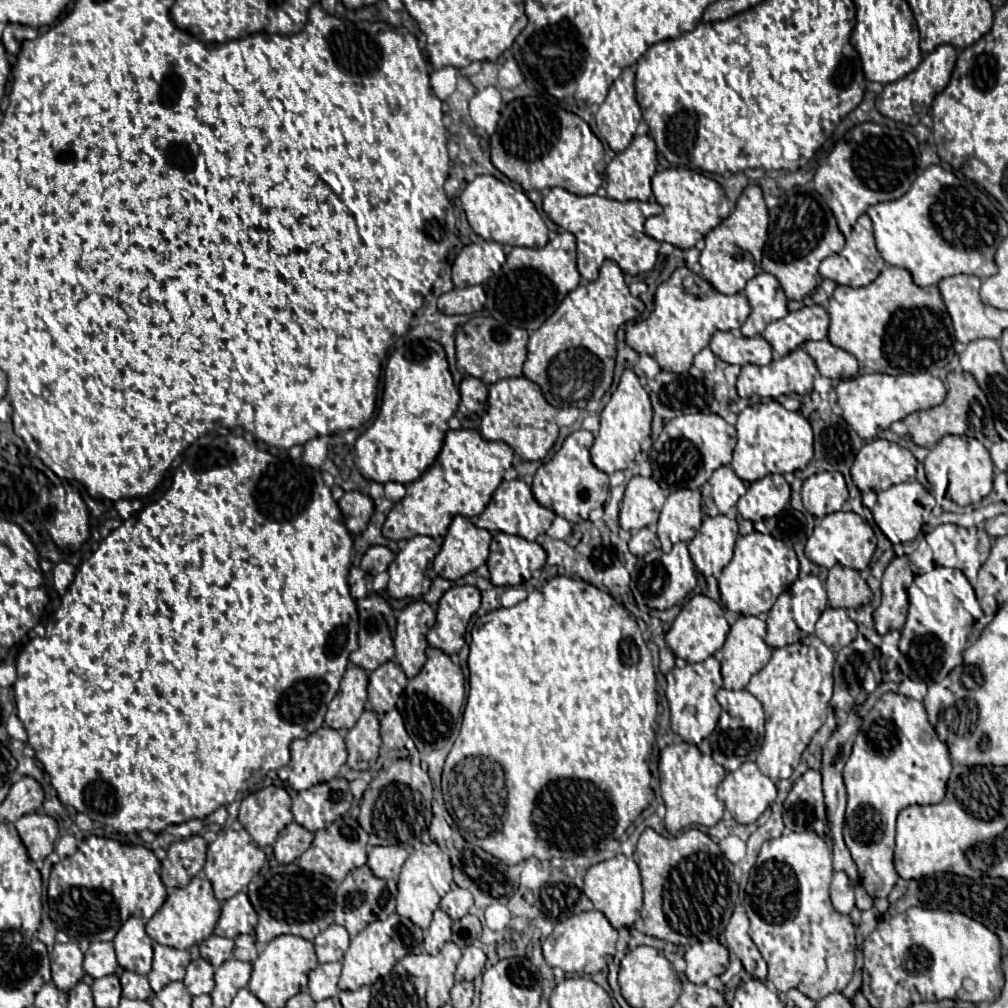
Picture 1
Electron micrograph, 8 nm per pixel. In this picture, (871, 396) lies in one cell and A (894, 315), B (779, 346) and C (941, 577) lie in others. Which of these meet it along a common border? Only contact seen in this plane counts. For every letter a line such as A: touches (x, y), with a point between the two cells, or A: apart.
A: touches (907, 372)
B: apart
C: apart

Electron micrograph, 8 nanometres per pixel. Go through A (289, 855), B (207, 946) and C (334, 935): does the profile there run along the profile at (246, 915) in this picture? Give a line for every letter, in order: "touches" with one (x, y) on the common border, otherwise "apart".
A: apart
B: touches (223, 936)
C: apart

